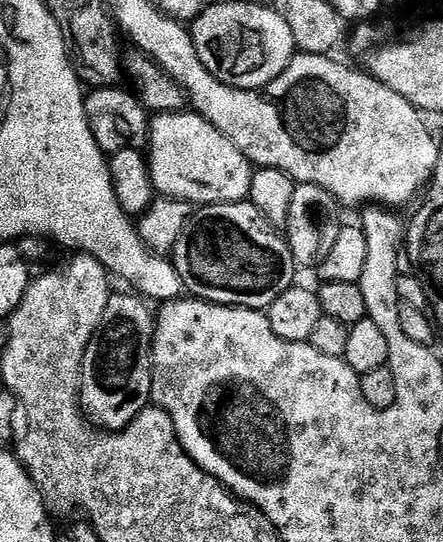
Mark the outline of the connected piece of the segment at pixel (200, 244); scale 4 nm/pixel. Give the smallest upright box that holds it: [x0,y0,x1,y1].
[170,201,294,311]

